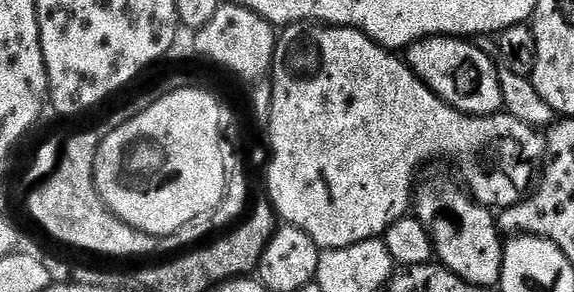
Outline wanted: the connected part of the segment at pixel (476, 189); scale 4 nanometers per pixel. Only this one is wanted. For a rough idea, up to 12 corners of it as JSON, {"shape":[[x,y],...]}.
{"shape":[[363,30],[278,33],[267,197],[381,238],[446,158],[519,204],[540,129],[465,114]]}

